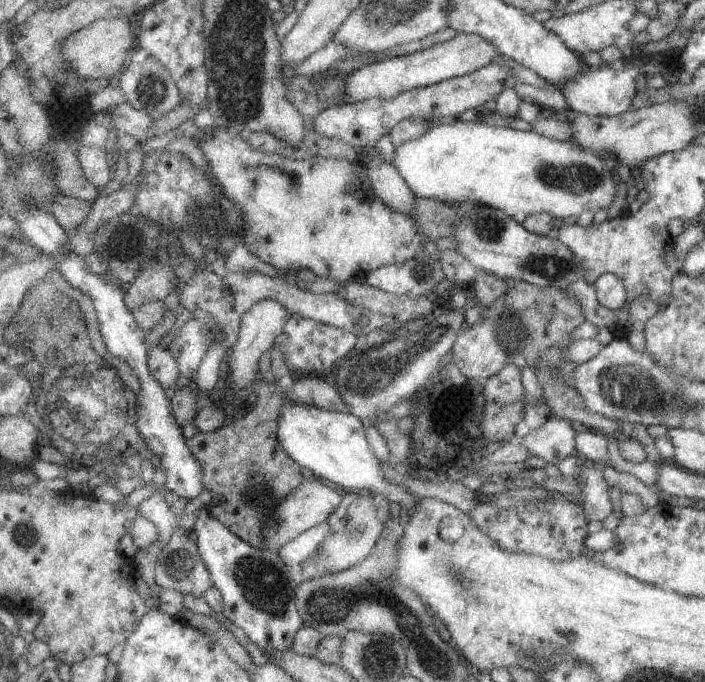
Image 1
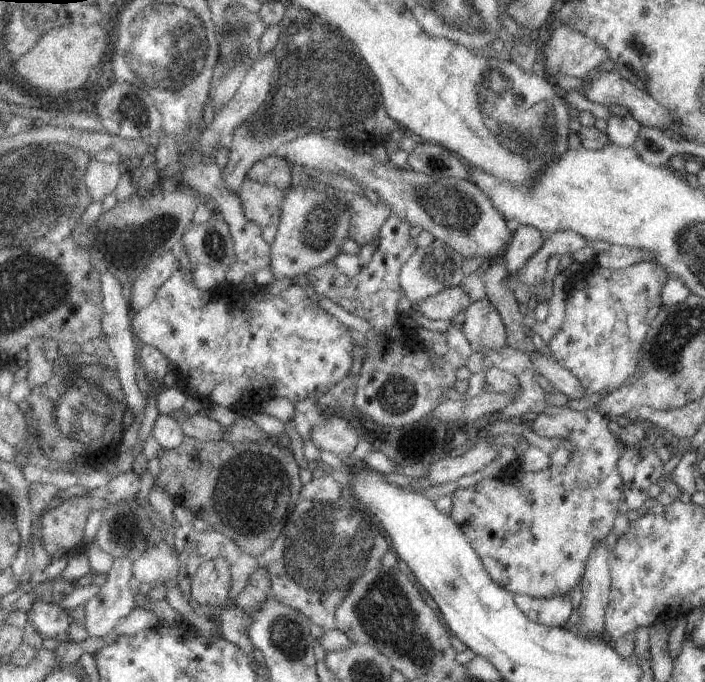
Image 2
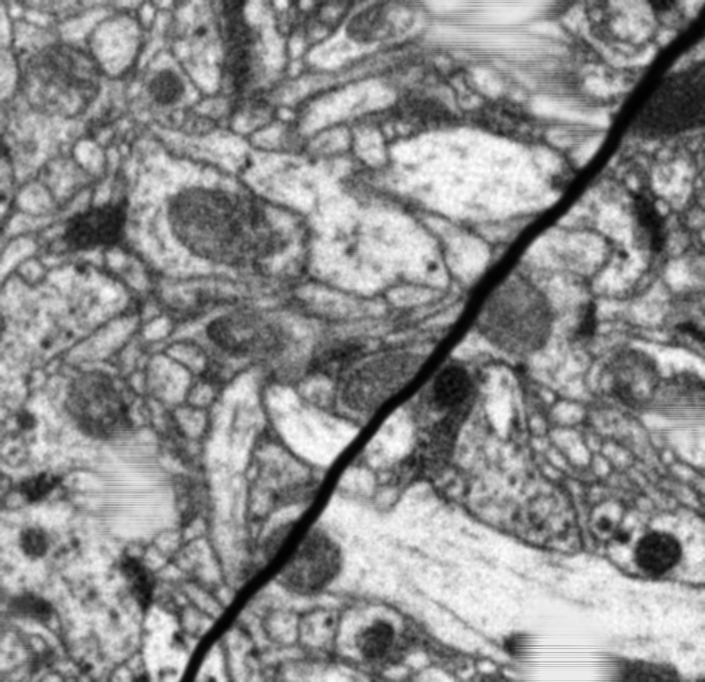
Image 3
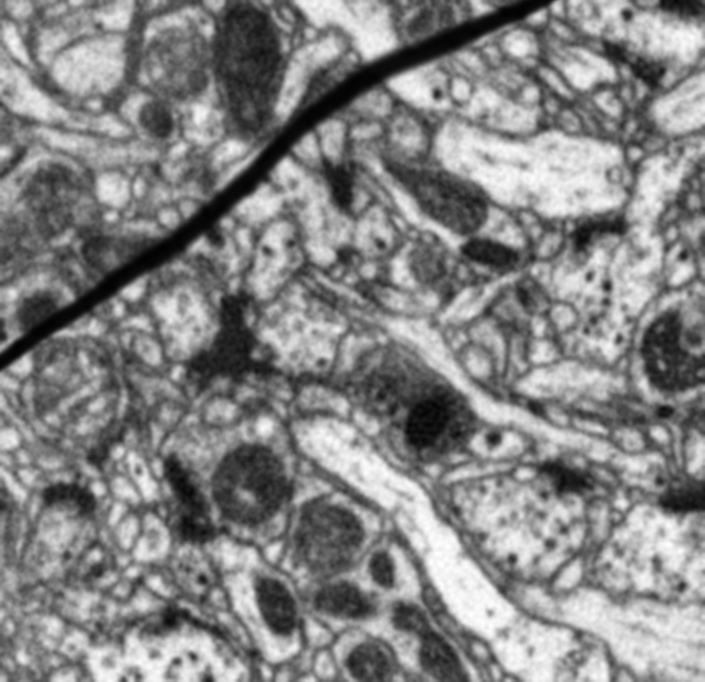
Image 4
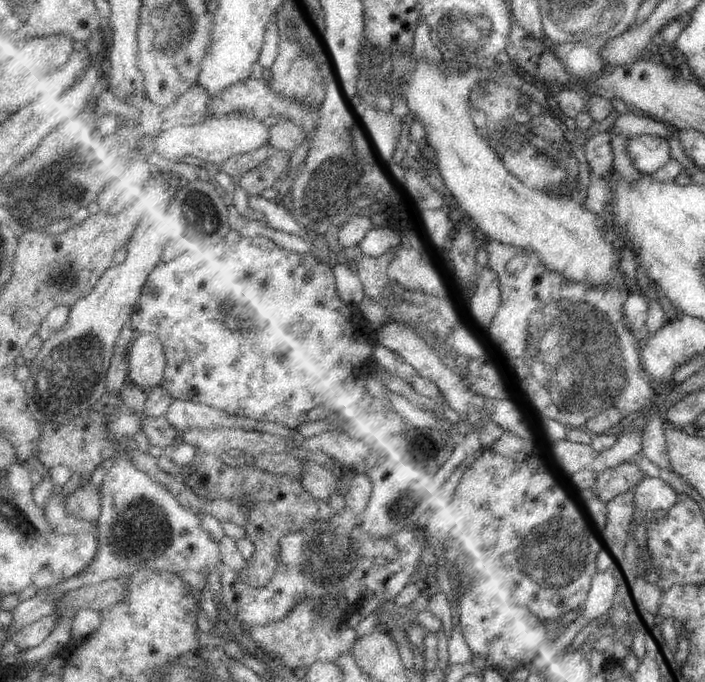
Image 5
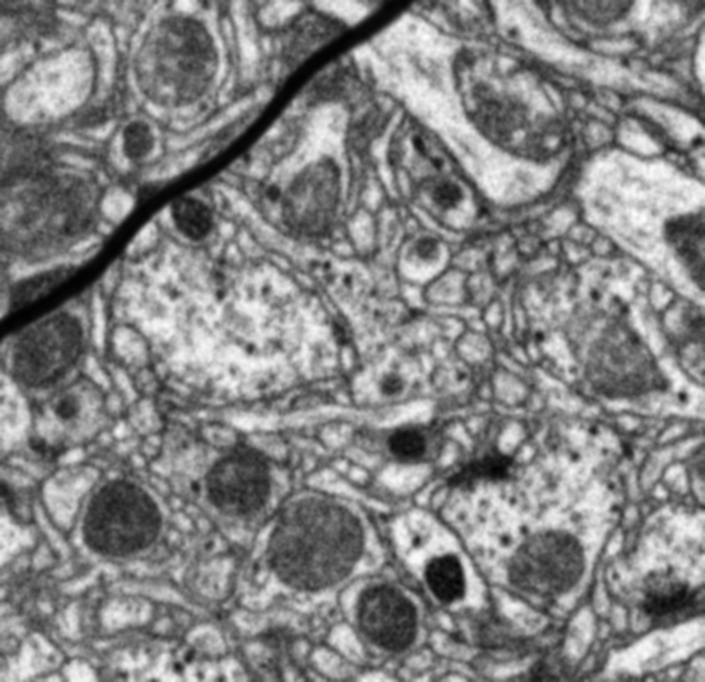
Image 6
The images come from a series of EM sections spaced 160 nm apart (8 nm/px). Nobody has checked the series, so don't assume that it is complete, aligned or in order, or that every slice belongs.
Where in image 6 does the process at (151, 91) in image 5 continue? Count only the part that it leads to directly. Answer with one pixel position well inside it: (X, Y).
(178, 60)

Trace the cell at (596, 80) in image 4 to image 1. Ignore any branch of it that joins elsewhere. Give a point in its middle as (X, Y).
(518, 35)

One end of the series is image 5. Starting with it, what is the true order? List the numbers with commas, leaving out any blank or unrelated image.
5, 6, 2, 4, 1, 3

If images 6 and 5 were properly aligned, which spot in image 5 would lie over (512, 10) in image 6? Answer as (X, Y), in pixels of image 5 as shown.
(515, 25)

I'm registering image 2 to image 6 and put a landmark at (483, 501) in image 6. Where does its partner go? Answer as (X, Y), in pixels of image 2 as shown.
(487, 506)

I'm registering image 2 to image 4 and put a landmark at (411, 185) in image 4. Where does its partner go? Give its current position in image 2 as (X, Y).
(418, 196)

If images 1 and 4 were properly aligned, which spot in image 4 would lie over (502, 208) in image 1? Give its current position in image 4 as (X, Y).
(496, 199)

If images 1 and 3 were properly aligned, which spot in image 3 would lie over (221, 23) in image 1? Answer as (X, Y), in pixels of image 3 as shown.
(226, 27)

